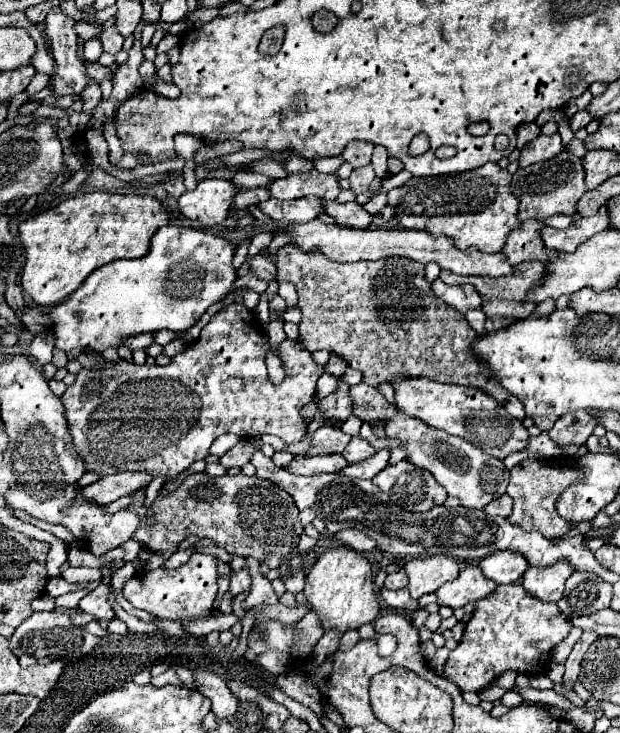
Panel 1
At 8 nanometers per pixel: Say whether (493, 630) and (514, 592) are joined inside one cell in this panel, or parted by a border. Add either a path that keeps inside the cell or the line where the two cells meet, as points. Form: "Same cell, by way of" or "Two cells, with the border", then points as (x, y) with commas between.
Same cell, by way of (508, 610)

